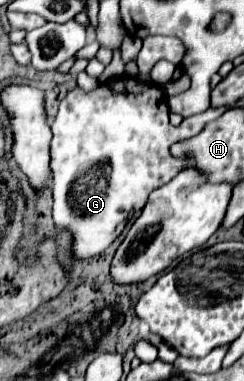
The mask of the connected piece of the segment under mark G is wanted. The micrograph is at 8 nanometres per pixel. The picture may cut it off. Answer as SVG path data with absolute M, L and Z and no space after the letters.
M114 77L110 81L100 83L96 91L82 91L74 87L60 103L60 111L52 121L52 197L54 197L54 223L60 229L66 229L72 235L70 257L74 261L84 261L88 257L96 257L106 251L114 239L126 227L126 219L130 219L132 211L140 213L148 201L148 195L166 185L178 171L190 165L190 161L178 161L170 155L170 145L174 141L190 139L198 135L206 123L220 117L228 107L208 109L196 117L186 117L178 127L168 121L168 105L166 93L158 87L150 87L152 83L138 81L134 77Z

